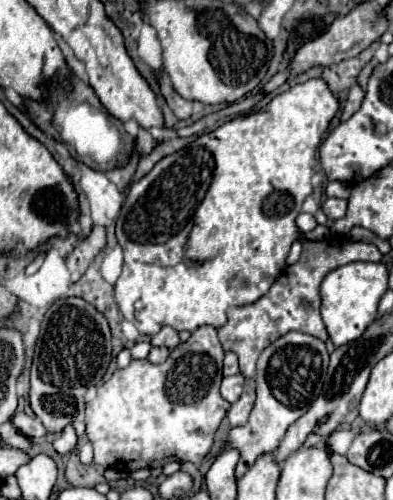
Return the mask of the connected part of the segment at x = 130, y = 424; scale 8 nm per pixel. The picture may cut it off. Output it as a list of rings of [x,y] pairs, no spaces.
[[[202,327],[202,329],[196,329],[192,333],[192,337],[186,341],[186,343],[180,343],[172,353],[170,357],[162,363],[162,365],[152,365],[150,361],[132,361],[126,369],[118,369],[110,381],[106,381],[102,387],[98,387],[98,395],[94,401],[90,401],[86,405],[86,435],[90,439],[90,443],[94,445],[94,465],[98,465],[100,469],[116,469],[116,471],[136,471],[136,469],[154,469],[154,467],[162,467],[166,461],[190,461],[194,465],[200,465],[202,459],[206,457],[206,453],[210,451],[212,443],[214,443],[214,435],[216,435],[216,429],[220,425],[220,421],[224,419],[226,411],[230,409],[230,403],[226,399],[222,399],[220,395],[220,381],[222,381],[222,359],[224,359],[224,349],[218,341],[218,333],[214,327]]]

